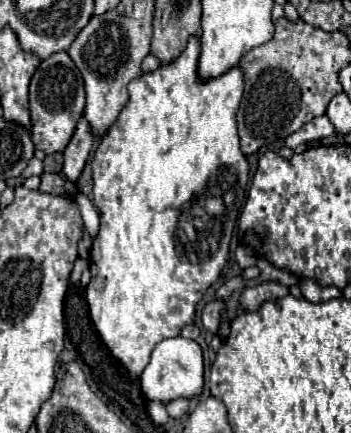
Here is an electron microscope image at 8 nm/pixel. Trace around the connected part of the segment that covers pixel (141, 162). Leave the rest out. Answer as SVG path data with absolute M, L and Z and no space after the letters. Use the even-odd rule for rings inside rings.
M190 38L186 50L176 58L174 62L160 66L158 70L150 74L142 74L142 78L136 78L128 90L130 100L120 112L116 124L108 130L108 134L100 140L100 146L96 150L94 162L92 162L92 176L94 176L94 204L100 210L100 230L92 238L92 250L90 260L96 276L92 276L90 284L86 286L86 302L90 308L90 318L102 338L102 342L108 346L110 354L120 362L120 366L132 376L138 378L142 374L142 368L150 362L150 354L158 342L170 336L178 336L180 328L194 322L196 306L204 292L218 280L226 260L228 260L228 244L232 238L234 224L238 220L240 208L244 204L246 188L248 188L248 162L246 156L240 152L238 144L238 130L236 130L236 110L244 92L242 84L242 70L232 68L226 74L212 78L212 80L200 80L198 78L198 56L200 56L200 44L198 38Z

